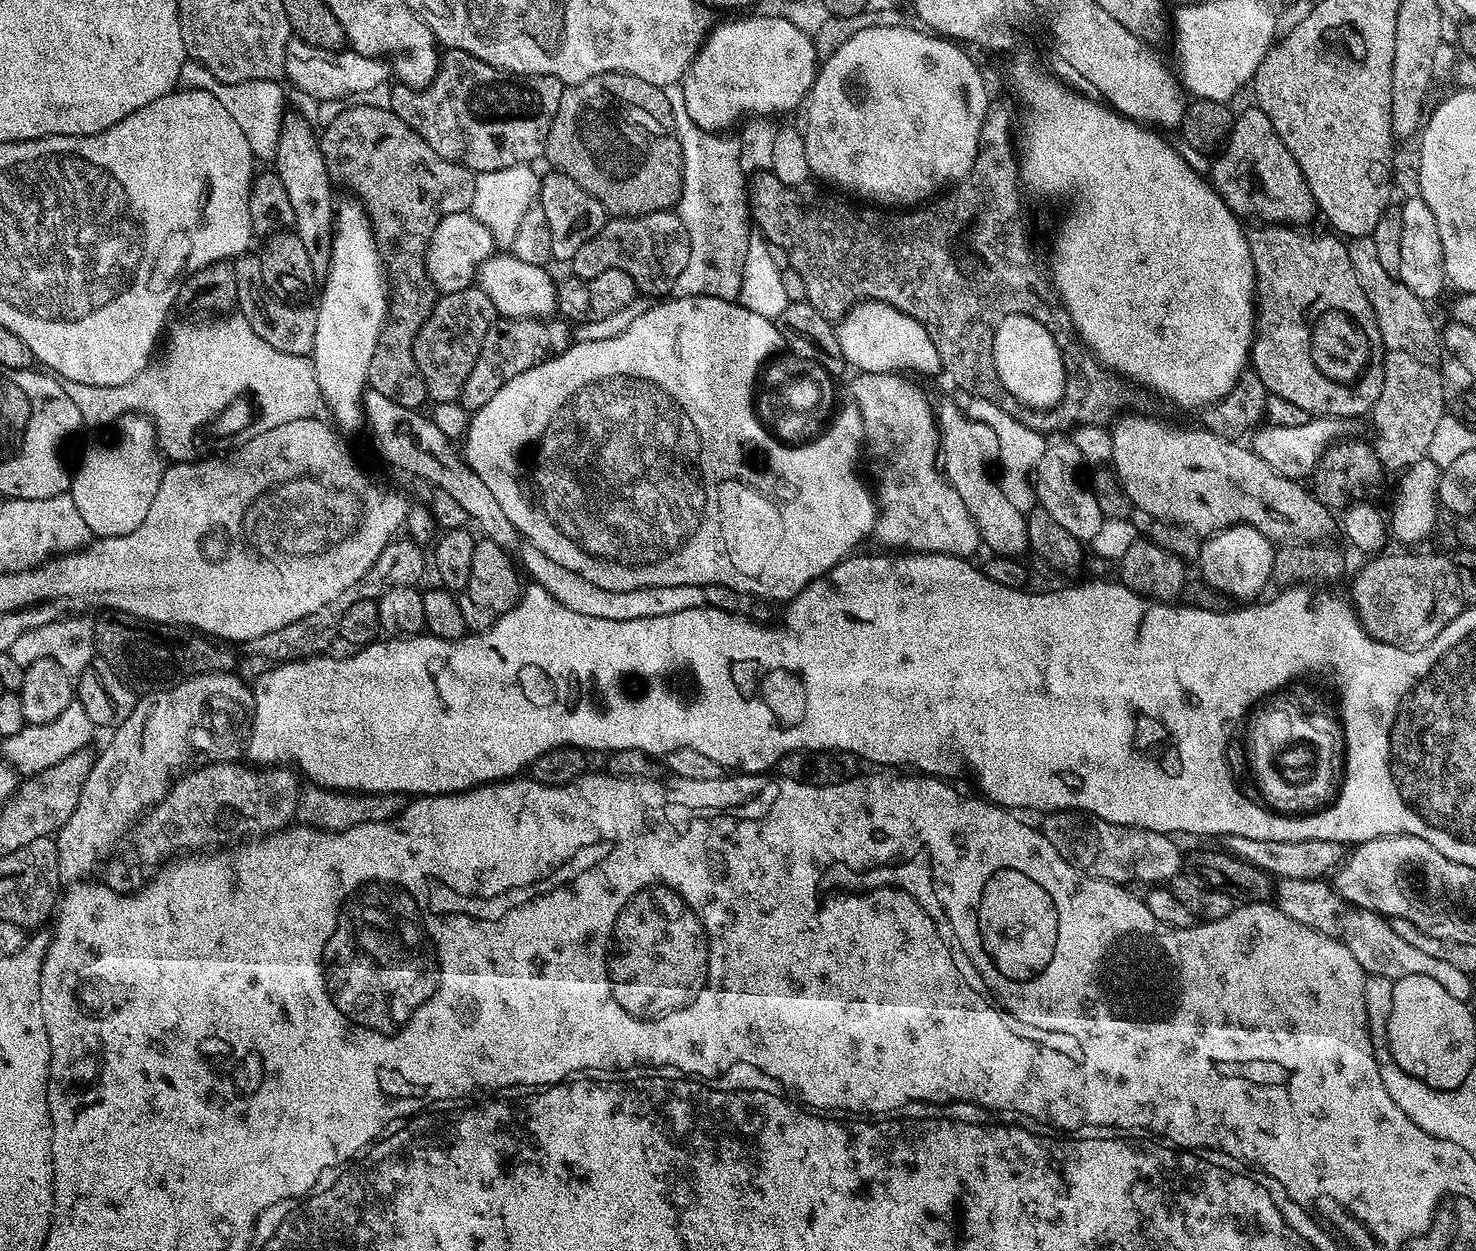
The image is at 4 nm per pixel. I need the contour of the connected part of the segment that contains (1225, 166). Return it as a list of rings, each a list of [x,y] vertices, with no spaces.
[[[1249,106],[1244,113],[1237,115],[1232,122],[1232,132],[1224,141],[1222,150],[1215,153],[1216,161],[1212,164],[1210,183],[1216,193],[1230,206],[1234,215],[1247,218],[1253,216],[1253,221],[1265,224],[1287,224],[1289,226],[1308,226],[1312,219],[1317,219],[1318,209],[1310,194],[1310,186],[1298,166],[1294,162],[1294,154],[1286,150],[1286,142],[1278,138],[1278,130],[1274,130],[1274,122],[1266,118],[1261,108]]]

